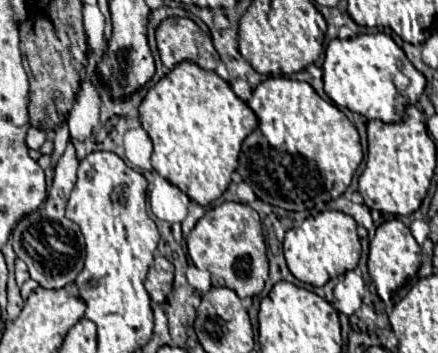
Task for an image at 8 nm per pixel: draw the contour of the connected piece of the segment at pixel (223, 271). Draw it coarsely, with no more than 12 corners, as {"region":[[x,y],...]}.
{"region":[[222,202],[188,236],[212,286],[254,298],[268,278],[260,216]]}

